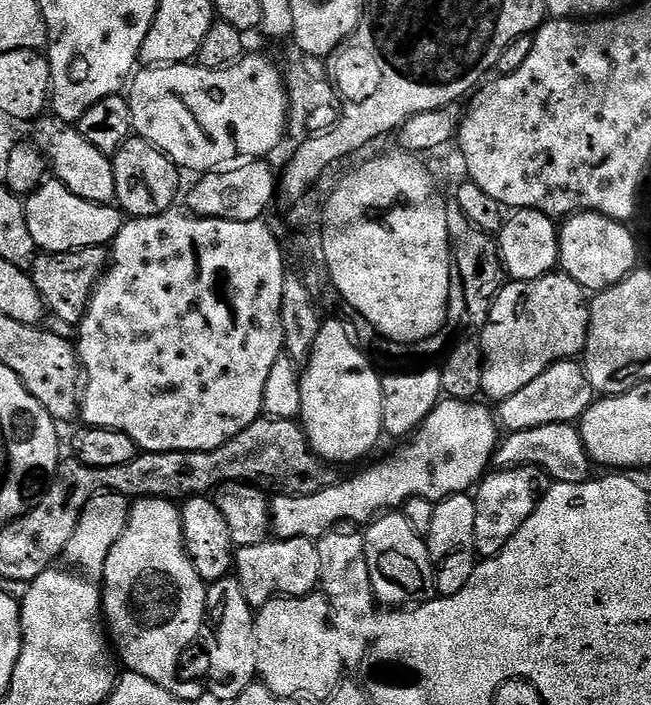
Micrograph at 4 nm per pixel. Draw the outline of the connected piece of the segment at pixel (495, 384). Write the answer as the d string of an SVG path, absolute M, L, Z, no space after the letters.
M562 270L550 272L537 280L512 280L505 283L490 310L488 320L482 325L481 332L484 333L478 336L478 343L484 355L481 393L485 397L488 395L487 399L493 400L492 402L505 400L510 398L510 394L518 394L522 386L534 382L534 378L538 378L538 374L542 374L542 370L546 370L550 365L557 364L560 360L579 357L588 341L591 313L589 293Z

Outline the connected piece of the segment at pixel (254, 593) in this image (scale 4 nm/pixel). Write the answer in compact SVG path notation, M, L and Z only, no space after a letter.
M270 538L265 544L236 548L234 552L234 579L242 586L242 594L254 610L277 598L313 595L320 583L321 570L322 558L318 558L316 541L306 538Z

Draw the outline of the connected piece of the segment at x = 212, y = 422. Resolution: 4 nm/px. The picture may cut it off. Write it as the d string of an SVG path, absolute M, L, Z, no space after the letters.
M173 210L157 216L129 219L110 245L110 263L96 289L88 311L78 325L80 337L75 337L76 354L82 369L82 391L78 396L78 416L89 428L118 430L134 438L137 449L145 452L205 452L233 440L246 426L261 419L264 412L266 378L274 370L274 362L284 350L282 330L282 282L285 249L280 249L276 236L260 220L234 222L233 220L207 220L187 211Z

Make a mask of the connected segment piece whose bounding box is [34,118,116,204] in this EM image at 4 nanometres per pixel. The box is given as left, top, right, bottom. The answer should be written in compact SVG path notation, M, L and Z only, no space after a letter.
M44 118L35 125L35 128L35 143L50 161L51 171L52 168L56 171L53 172L55 179L62 181L70 190L74 190L78 198L86 198L99 204L112 204L115 201L114 170L109 153L94 150L94 146L90 146L90 142L82 138L79 127L66 124L63 120Z

